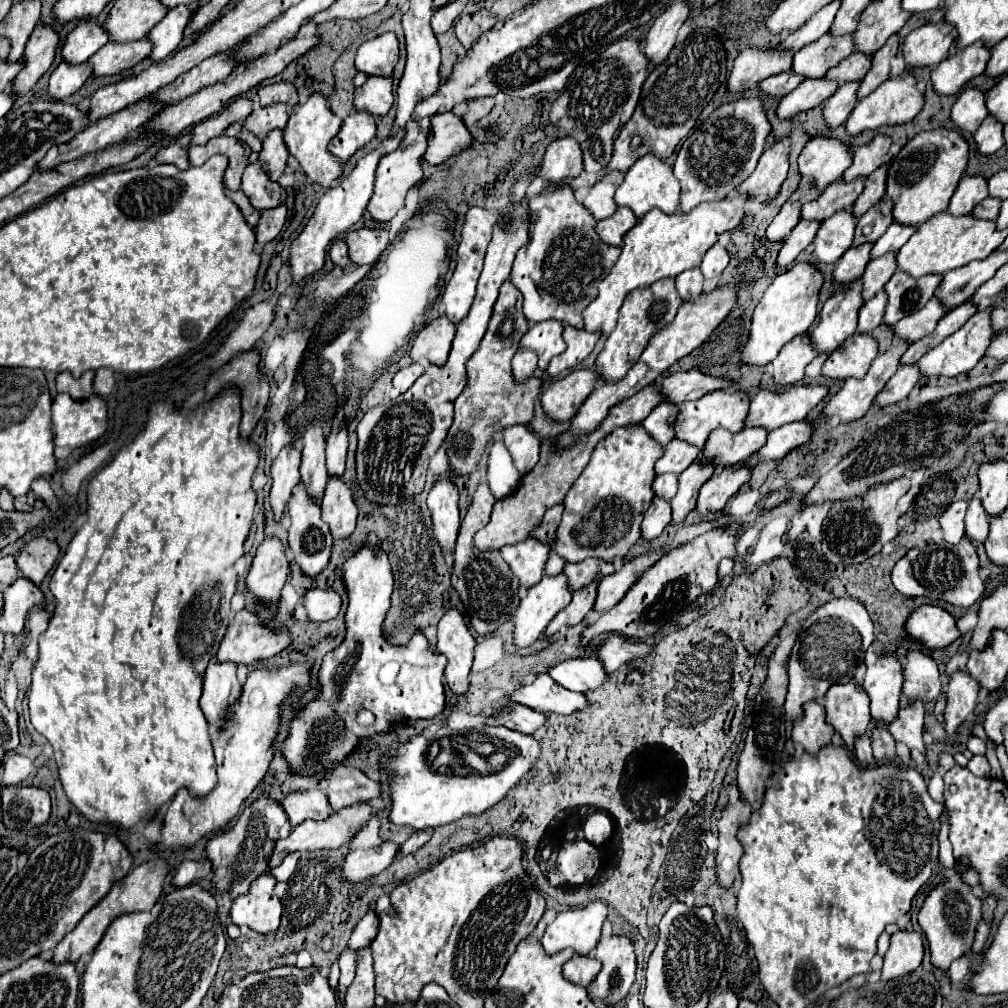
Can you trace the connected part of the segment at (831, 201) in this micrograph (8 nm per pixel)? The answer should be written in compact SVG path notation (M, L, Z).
M834 181L832 185L828 185L820 197L808 205L802 207L802 217L806 221L826 221L828 217L832 217L838 211L850 209L854 205L854 201L858 199L858 195L862 193L864 181Z

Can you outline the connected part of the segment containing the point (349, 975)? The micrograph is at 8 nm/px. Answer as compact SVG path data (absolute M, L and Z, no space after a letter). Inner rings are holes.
M344 951L340 955L340 983L348 987L354 981L356 973L356 953L354 951Z

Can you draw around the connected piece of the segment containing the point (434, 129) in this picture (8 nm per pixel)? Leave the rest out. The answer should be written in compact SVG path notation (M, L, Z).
M452 111L444 115L434 115L424 159L430 165L442 165L450 157L470 149L472 141L474 137L470 135L462 117L456 117Z

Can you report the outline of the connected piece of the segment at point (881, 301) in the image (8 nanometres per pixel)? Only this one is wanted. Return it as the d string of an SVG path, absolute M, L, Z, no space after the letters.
M880 291L872 301L866 301L858 311L858 333L872 333L882 325L882 315L886 307L884 291Z

